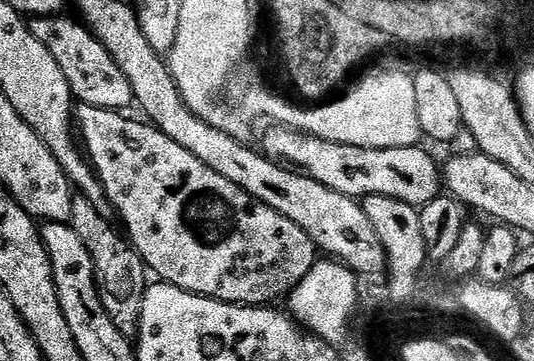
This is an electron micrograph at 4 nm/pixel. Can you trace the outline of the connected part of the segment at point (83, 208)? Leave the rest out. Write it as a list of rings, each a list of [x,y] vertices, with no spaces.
[[[76,194],[70,225],[81,237],[85,249],[89,249],[89,257],[93,257],[95,284],[101,297],[101,305],[105,305],[105,313],[109,313],[117,329],[131,333],[139,326],[139,303],[149,286],[149,279],[145,274],[143,258],[135,252],[126,234],[117,229],[114,222],[111,224],[99,210],[100,204],[89,201],[84,195]]]

